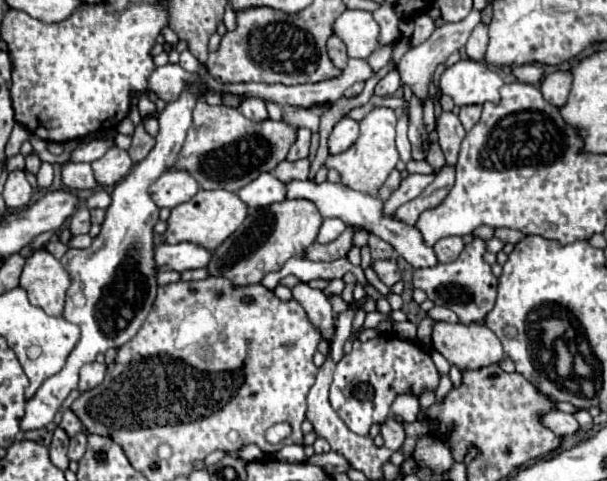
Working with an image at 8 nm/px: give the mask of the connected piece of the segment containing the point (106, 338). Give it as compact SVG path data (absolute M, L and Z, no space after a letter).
M188 83L176 101L170 101L160 113L160 133L156 137L156 147L150 155L140 161L112 191L112 205L106 209L106 219L102 223L100 235L92 241L88 249L70 249L60 263L68 271L72 285L66 295L64 317L80 327L80 341L68 355L66 365L60 373L48 377L34 399L26 401L26 415L20 423L22 431L46 427L56 411L62 407L64 399L72 389L78 387L78 371L86 363L94 363L96 355L108 349L118 349L128 343L142 323L146 321L150 307L156 299L156 265L154 265L154 243L152 229L158 223L158 207L148 197L148 187L174 165L186 133L192 125L192 111L196 103L208 95L204 83Z

